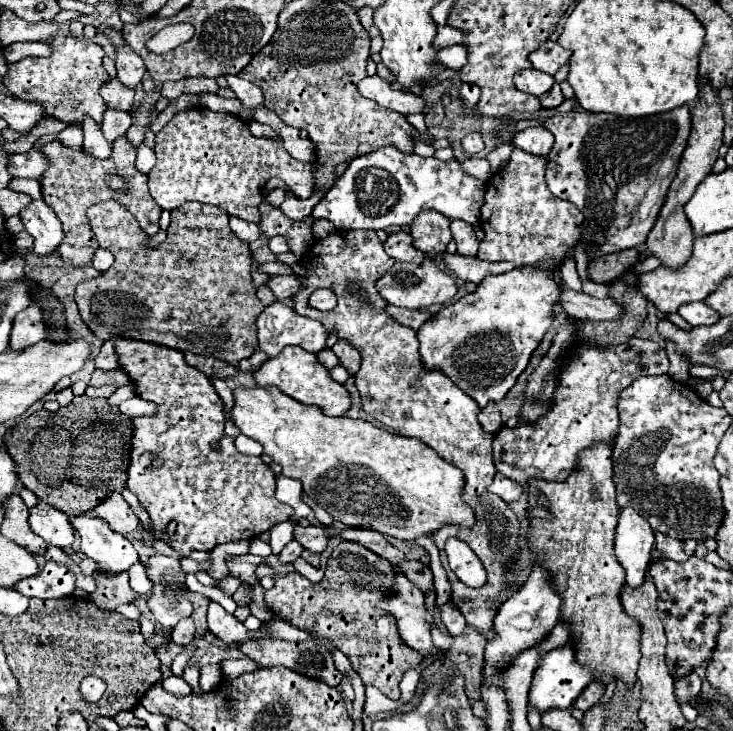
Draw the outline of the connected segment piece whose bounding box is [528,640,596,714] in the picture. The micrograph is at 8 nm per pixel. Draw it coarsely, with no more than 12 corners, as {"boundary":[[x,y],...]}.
{"boundary":[[572,640],[548,650],[528,704],[540,714],[572,708],[596,674]]}

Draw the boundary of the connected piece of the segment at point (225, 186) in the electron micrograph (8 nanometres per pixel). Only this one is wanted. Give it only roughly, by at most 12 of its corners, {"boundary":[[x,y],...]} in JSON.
{"boundary":[[178,112],[148,188],[260,224],[260,188],[312,196],[316,164],[234,114]]}

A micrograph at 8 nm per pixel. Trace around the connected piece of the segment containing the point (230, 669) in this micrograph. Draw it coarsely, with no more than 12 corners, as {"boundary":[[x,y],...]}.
{"boundary":[[222,660],[220,670],[226,678],[254,672],[254,660]]}

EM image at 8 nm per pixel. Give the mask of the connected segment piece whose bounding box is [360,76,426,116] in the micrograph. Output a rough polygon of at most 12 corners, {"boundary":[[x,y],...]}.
{"boundary":[[380,76],[364,78],[360,94],[404,116],[424,112],[418,94],[392,88]]}

